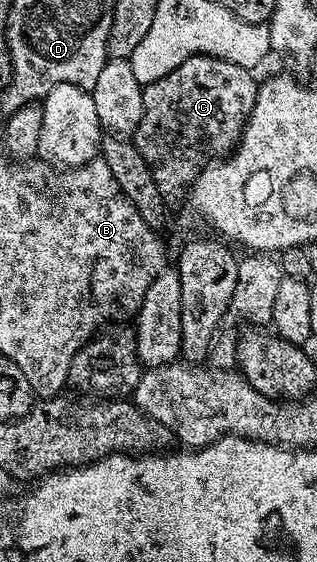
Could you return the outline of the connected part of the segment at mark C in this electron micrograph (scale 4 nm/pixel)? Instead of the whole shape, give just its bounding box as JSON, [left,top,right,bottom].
[133,54,257,197]

